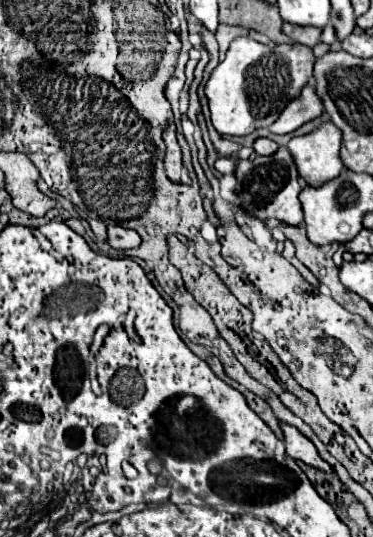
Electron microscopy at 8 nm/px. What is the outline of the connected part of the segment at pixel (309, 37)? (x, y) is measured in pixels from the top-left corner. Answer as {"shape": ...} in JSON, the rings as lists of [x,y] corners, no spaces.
{"shape":[[[284,23],[282,31],[292,41],[302,43],[306,47],[314,47],[320,41],[320,35],[322,35],[322,29],[320,27],[298,27],[298,25],[292,25],[292,23]]]}

